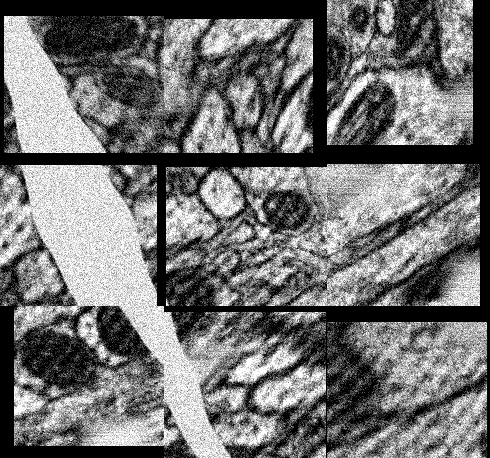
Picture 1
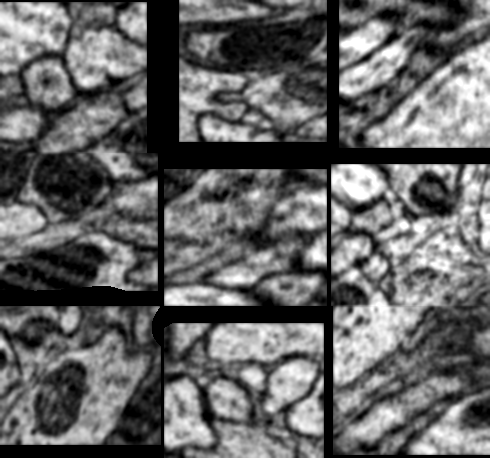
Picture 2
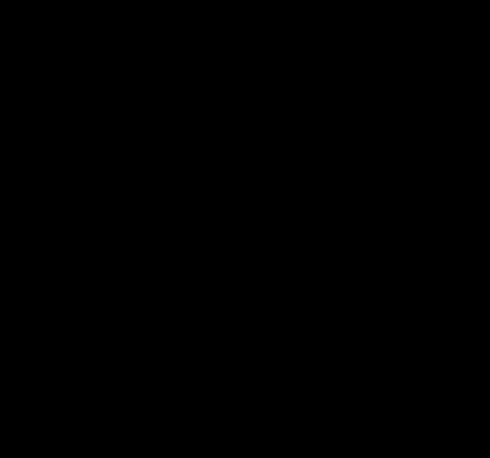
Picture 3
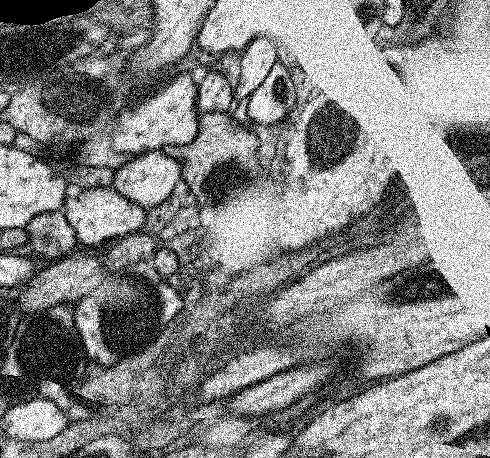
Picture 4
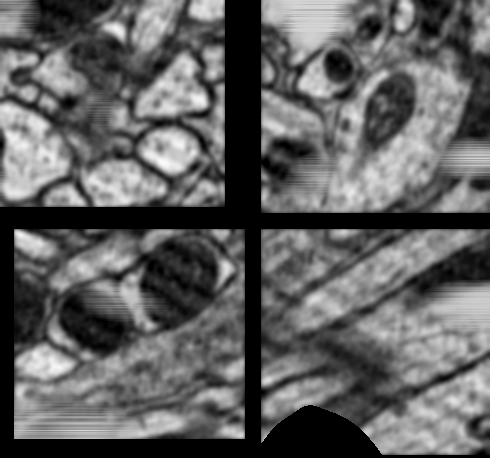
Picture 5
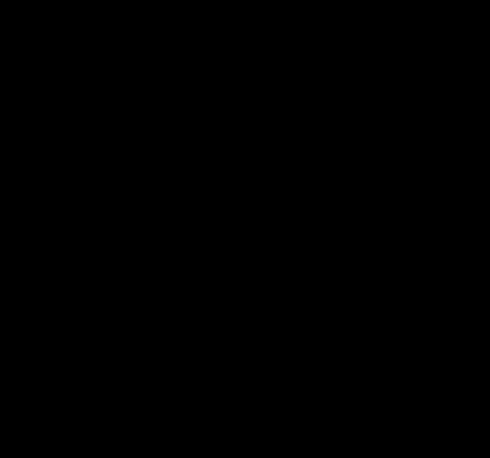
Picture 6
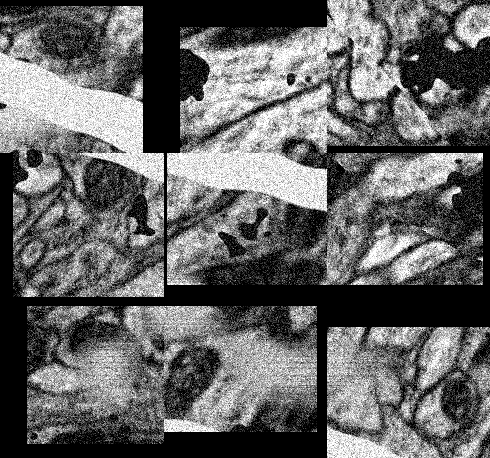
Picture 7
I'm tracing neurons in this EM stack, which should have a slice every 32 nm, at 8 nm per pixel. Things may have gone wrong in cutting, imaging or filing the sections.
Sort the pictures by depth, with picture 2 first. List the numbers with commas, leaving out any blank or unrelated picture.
2, 4, 5, 1, 7

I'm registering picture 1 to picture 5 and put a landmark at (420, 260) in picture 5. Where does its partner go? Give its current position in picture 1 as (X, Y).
(428, 250)

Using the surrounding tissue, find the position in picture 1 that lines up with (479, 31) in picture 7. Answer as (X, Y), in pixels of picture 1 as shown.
(218, 196)

